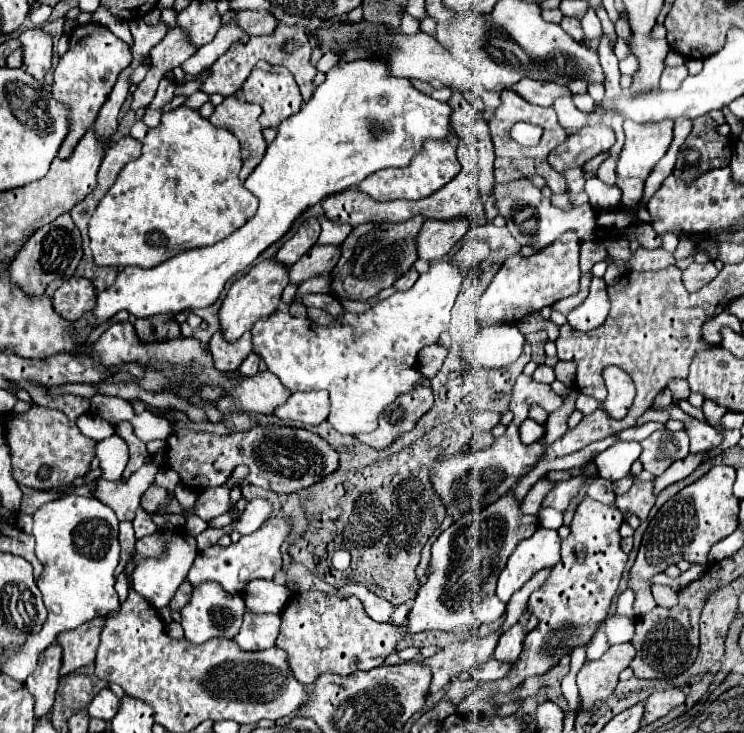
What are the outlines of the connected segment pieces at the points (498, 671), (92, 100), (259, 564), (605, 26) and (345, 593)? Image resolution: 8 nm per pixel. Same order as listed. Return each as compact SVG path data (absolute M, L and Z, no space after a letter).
M496 658L488 660L486 664L470 670L470 678L476 680L476 682L488 682L488 680L500 680L508 674L508 670L512 668L512 664L502 664L502 662L496 662Z
M90 22L86 26L76 26L70 32L70 48L64 56L60 56L58 66L54 68L54 84L52 84L52 96L68 104L70 118L72 118L68 138L64 140L64 146L60 148L58 158L72 156L76 144L94 124L102 104L108 100L108 94L114 88L120 72L126 70L130 62L132 62L130 48L120 38L116 38L108 28Z
M282 516L266 520L256 532L242 536L236 544L230 544L226 548L210 546L210 548L198 552L194 564L188 572L188 580L192 584L200 584L200 582L208 582L208 580L218 582L230 594L240 594L246 588L246 584L256 578L272 580L272 576L282 568L280 544L284 542L284 538L288 538L288 534L290 534L290 524Z
M598 8L598 18L602 24L603 35L608 36L612 40L613 45L615 45L617 35L614 24L610 22L610 18L608 18L608 14L606 14L604 8Z
M346 584L342 588L338 588L336 592L338 598L348 598L348 596L356 596L364 608L366 614L374 620L374 622L388 622L390 614L394 612L392 604L388 604L384 598L378 598L376 594L372 594L368 588L364 588L362 584Z

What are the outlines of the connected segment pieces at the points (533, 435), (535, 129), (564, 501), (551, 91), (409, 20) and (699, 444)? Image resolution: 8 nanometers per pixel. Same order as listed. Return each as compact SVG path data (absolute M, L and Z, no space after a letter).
M530 418L520 424L520 440L524 444L532 444L532 442L540 440L542 436L544 436L544 426L542 424L538 424L538 422L530 420Z
M526 122L516 124L516 126L512 126L512 130L510 130L510 136L512 136L516 142L520 142L522 146L534 146L534 144L538 144L540 134L542 134L540 126L530 126L530 124L526 124Z
M580 474L580 476L572 476L568 480L560 480L560 482L554 482L554 488L546 494L544 502L542 502L542 508L556 508L560 512L564 512L570 504L570 500L578 494L580 486L584 484L586 476Z
M524 78L520 84L514 86L514 90L530 104L550 108L558 96L570 96L570 90L566 86L560 86L556 82L544 82L544 80L532 80Z
M404 12L404 16L402 16L402 24L400 24L400 30L402 30L404 34L416 34L416 32L420 30L420 22L416 22L416 18L412 18L410 14Z
M668 406L668 410L670 410L670 418L676 418L676 420L680 420L684 424L686 434L690 436L690 452L692 454L712 450L712 448L716 448L720 444L720 434L716 434L716 430L712 430L712 426L708 426L706 422L684 414L676 406Z

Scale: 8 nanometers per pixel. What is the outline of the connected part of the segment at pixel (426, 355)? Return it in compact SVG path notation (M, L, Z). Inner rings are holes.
M432 344L432 346L426 346L424 350L420 350L420 354L418 354L420 372L428 380L432 380L438 374L438 370L442 368L442 362L444 362L446 354L448 354L448 348L444 348L440 344Z

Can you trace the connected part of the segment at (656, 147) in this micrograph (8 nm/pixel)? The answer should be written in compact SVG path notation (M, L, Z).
M624 120L626 144L618 158L618 178L648 178L652 166L666 154L674 138L674 122L660 120L638 124Z

